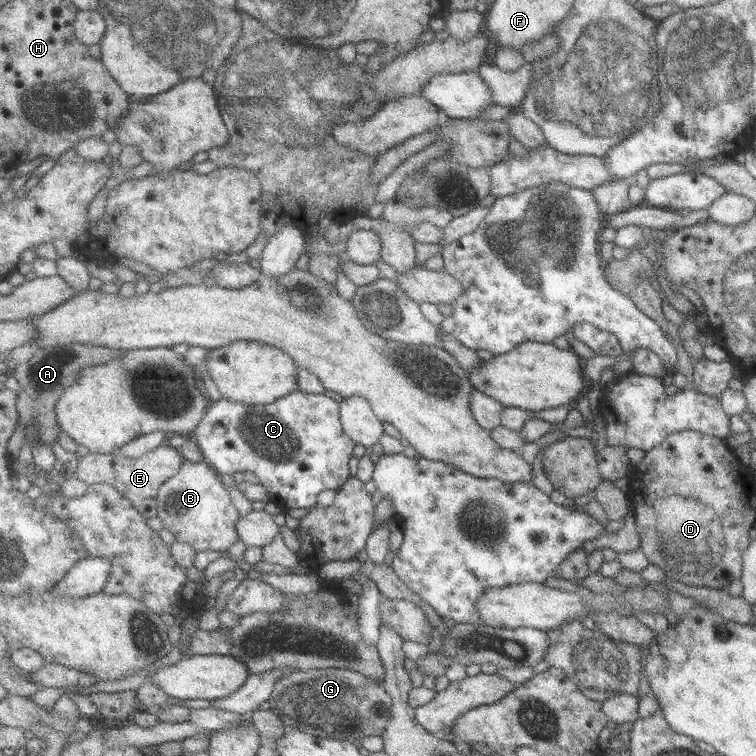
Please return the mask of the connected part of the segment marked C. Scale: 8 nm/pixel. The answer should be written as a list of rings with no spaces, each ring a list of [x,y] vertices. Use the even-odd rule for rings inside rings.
[[[296,391],[274,404],[247,405],[222,398],[213,403],[207,417],[192,434],[203,451],[205,460],[221,475],[252,472],[267,487],[274,504],[283,509],[309,509],[317,506],[317,496],[325,490],[339,492],[351,476],[349,460],[356,443],[345,433],[341,423],[341,402],[325,394]]]

